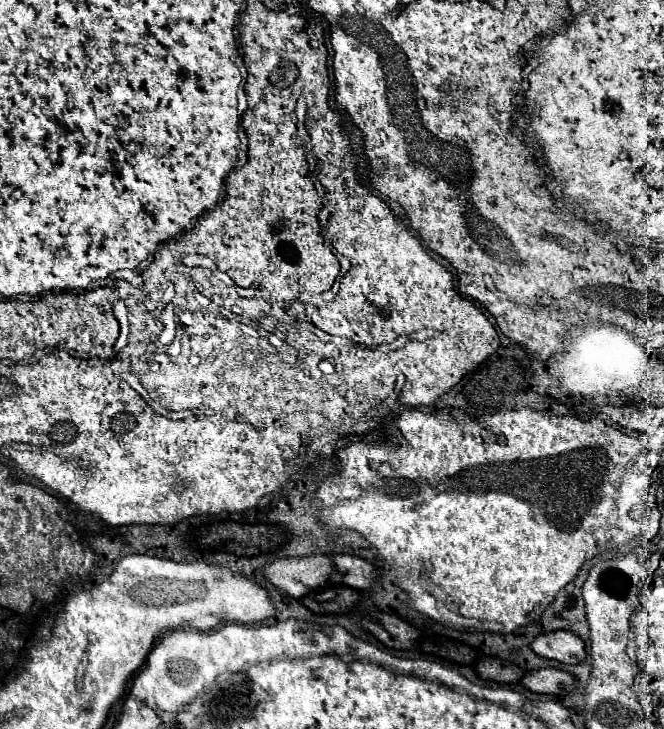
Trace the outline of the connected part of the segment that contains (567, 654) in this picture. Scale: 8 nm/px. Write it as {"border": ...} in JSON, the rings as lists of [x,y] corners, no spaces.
{"border":[[[568,630],[540,634],[532,640],[530,648],[542,658],[550,658],[562,664],[578,664],[586,656],[582,638],[578,638],[574,632]]]}

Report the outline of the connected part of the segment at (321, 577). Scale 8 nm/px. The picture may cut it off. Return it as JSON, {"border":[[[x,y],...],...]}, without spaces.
{"border":[[[308,556],[308,558],[276,558],[262,566],[262,572],[272,584],[300,598],[308,590],[322,586],[332,570],[332,562],[328,556]]]}

